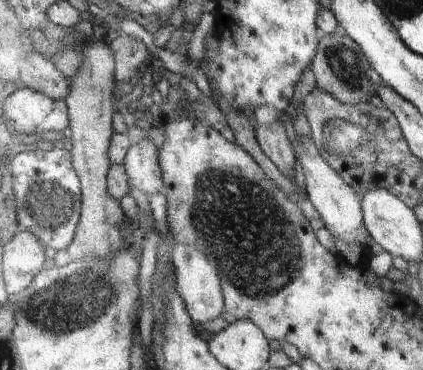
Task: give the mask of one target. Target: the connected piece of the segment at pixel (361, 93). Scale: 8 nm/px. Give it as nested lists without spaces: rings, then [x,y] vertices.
[[[335,31],[323,35],[319,53],[313,63],[313,71],[317,75],[317,85],[324,91],[335,95],[336,99],[350,105],[358,105],[364,101],[370,102],[370,99],[378,94],[378,87],[368,75],[368,71],[372,67],[372,63],[360,44],[352,39],[346,31]]]

